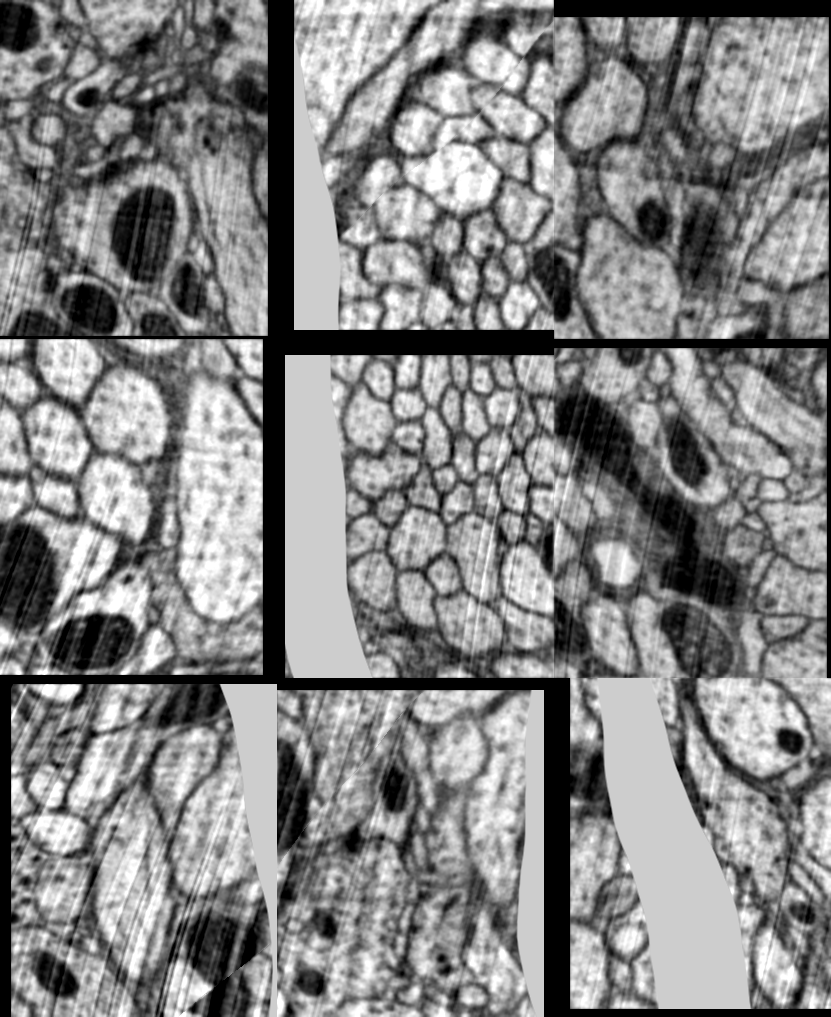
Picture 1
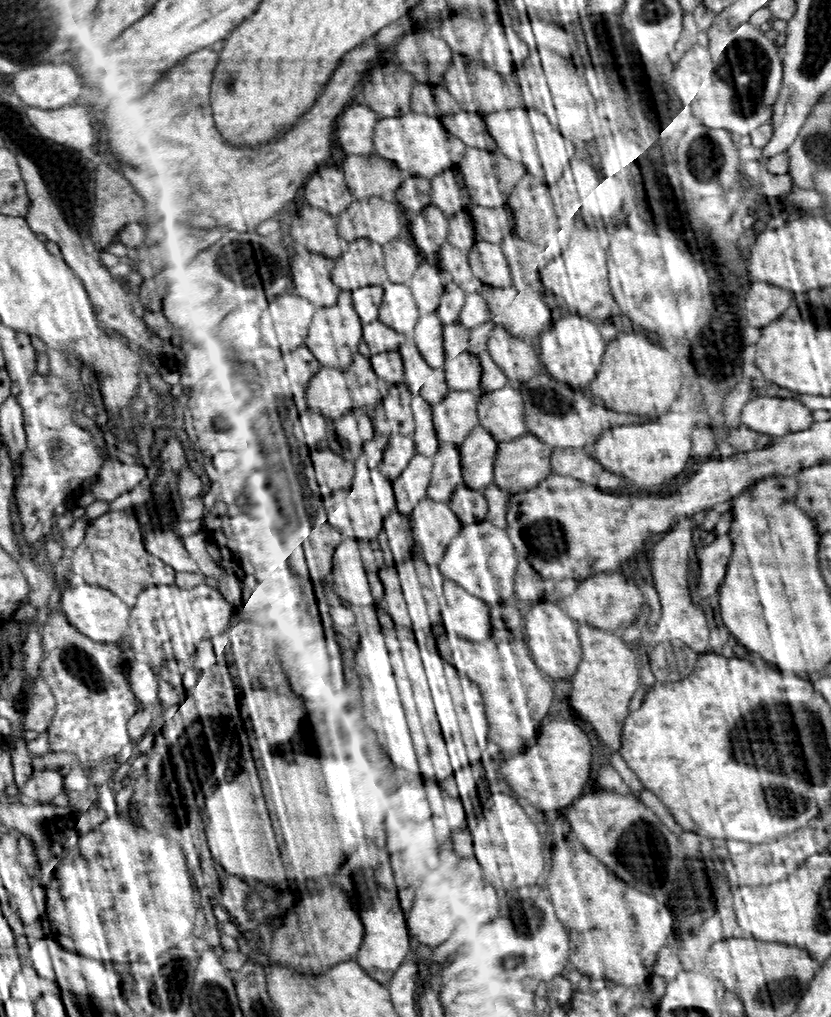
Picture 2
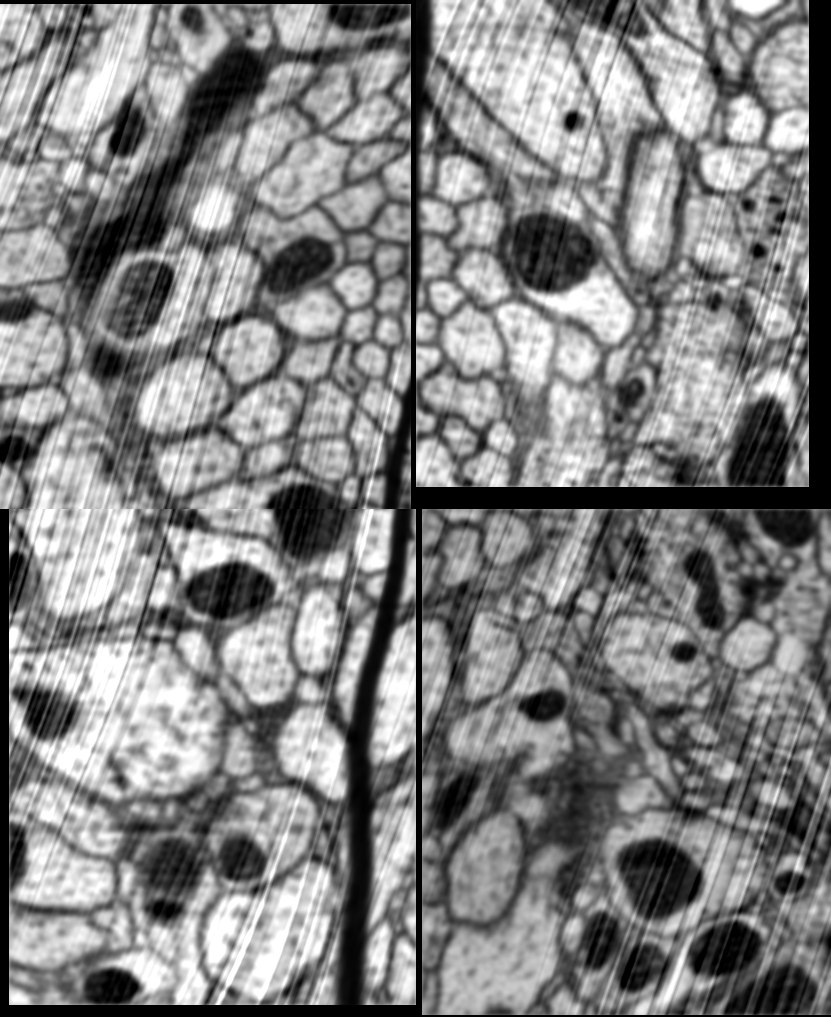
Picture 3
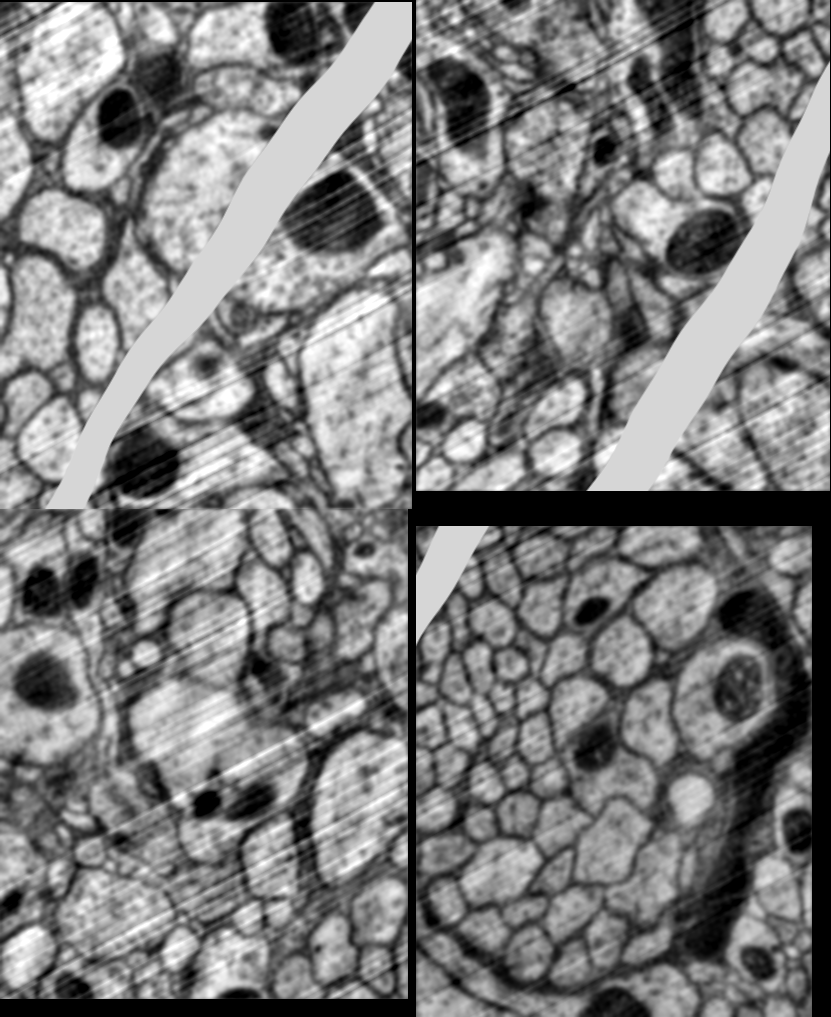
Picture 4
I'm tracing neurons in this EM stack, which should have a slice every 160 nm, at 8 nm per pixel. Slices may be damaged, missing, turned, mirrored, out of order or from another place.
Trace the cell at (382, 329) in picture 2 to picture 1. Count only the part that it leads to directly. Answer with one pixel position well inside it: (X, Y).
(408, 405)

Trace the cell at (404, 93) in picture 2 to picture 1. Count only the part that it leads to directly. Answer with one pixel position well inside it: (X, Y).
(446, 90)

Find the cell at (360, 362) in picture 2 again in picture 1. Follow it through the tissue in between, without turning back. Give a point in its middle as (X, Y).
(370, 476)

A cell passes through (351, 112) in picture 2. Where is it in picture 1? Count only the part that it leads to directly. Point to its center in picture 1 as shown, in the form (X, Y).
(412, 129)

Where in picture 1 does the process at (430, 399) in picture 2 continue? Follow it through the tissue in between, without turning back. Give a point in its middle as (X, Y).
(474, 425)

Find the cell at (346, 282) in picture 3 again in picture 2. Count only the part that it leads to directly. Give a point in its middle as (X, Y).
(485, 263)

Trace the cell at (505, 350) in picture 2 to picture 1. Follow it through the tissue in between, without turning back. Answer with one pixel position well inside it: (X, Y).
(15, 383)

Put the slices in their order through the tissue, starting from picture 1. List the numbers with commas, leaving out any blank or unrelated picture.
1, 3, 4, 2

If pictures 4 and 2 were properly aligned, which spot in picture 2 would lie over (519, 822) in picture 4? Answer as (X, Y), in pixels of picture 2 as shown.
(456, 199)

